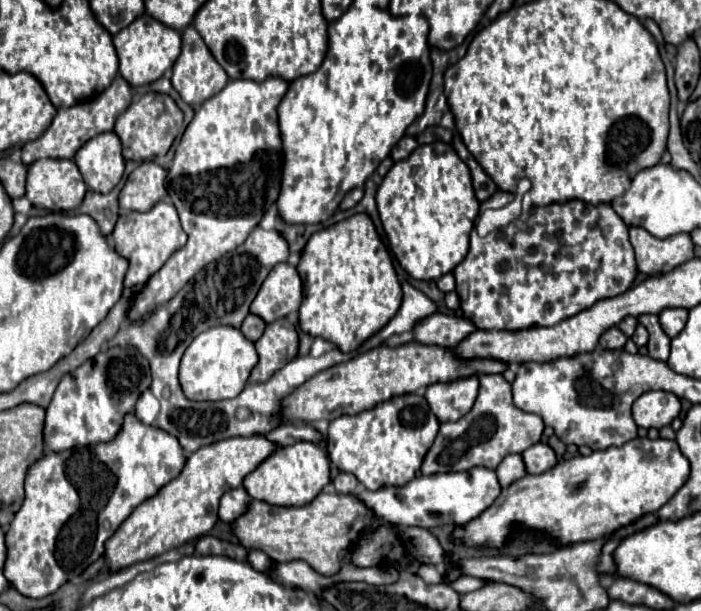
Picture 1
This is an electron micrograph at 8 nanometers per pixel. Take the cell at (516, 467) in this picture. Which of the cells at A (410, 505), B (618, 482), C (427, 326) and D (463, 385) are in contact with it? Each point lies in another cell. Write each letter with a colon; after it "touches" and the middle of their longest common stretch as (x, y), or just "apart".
A: touches (498, 480)
B: touches (514, 481)
C: apart
D: apart

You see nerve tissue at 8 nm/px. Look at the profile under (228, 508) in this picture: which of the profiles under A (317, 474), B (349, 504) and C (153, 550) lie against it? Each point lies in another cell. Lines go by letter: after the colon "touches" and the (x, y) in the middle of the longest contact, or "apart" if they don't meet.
A: touches (246, 491)
B: touches (243, 511)
C: touches (220, 499)

